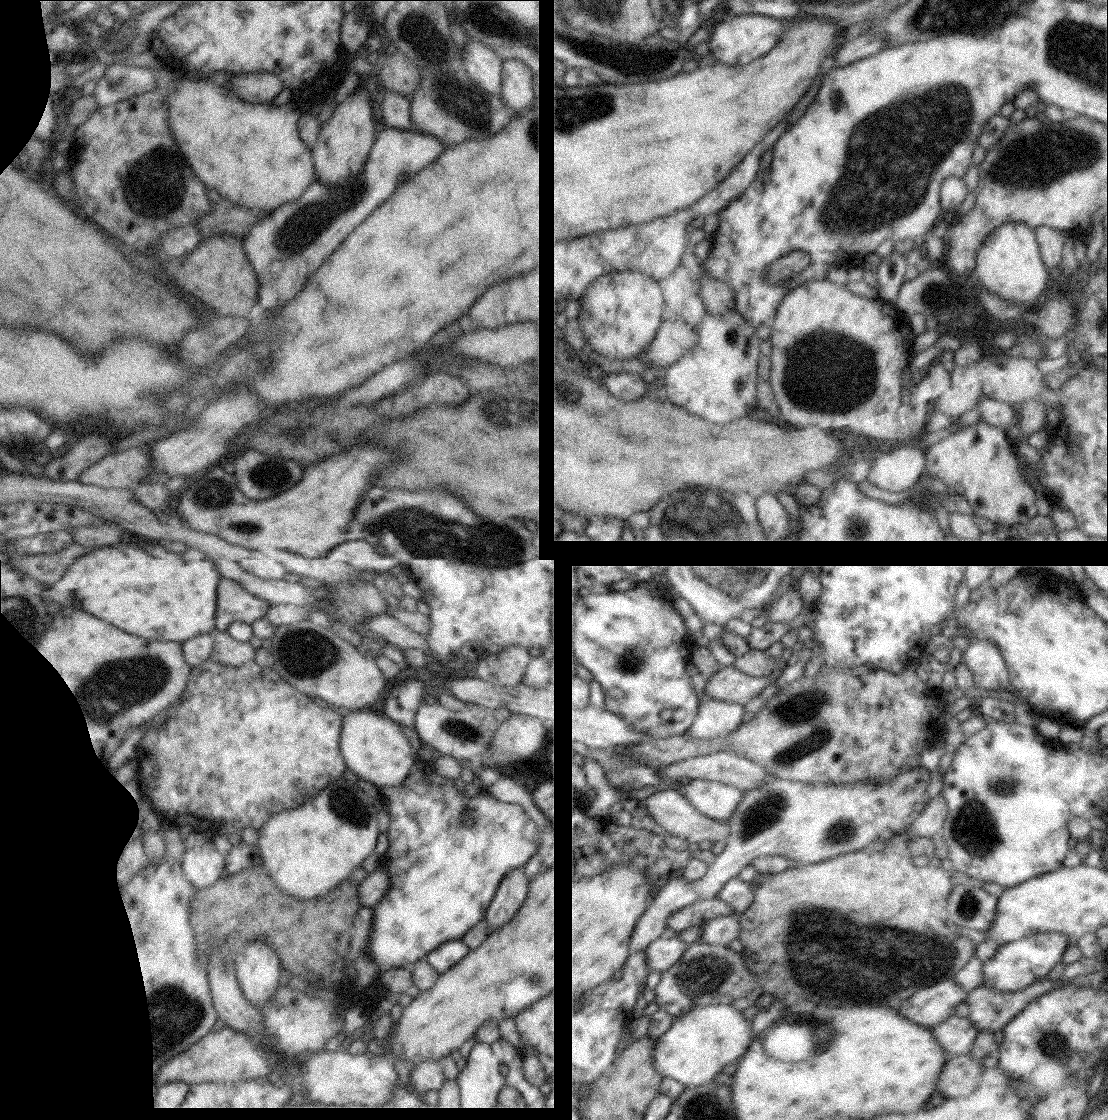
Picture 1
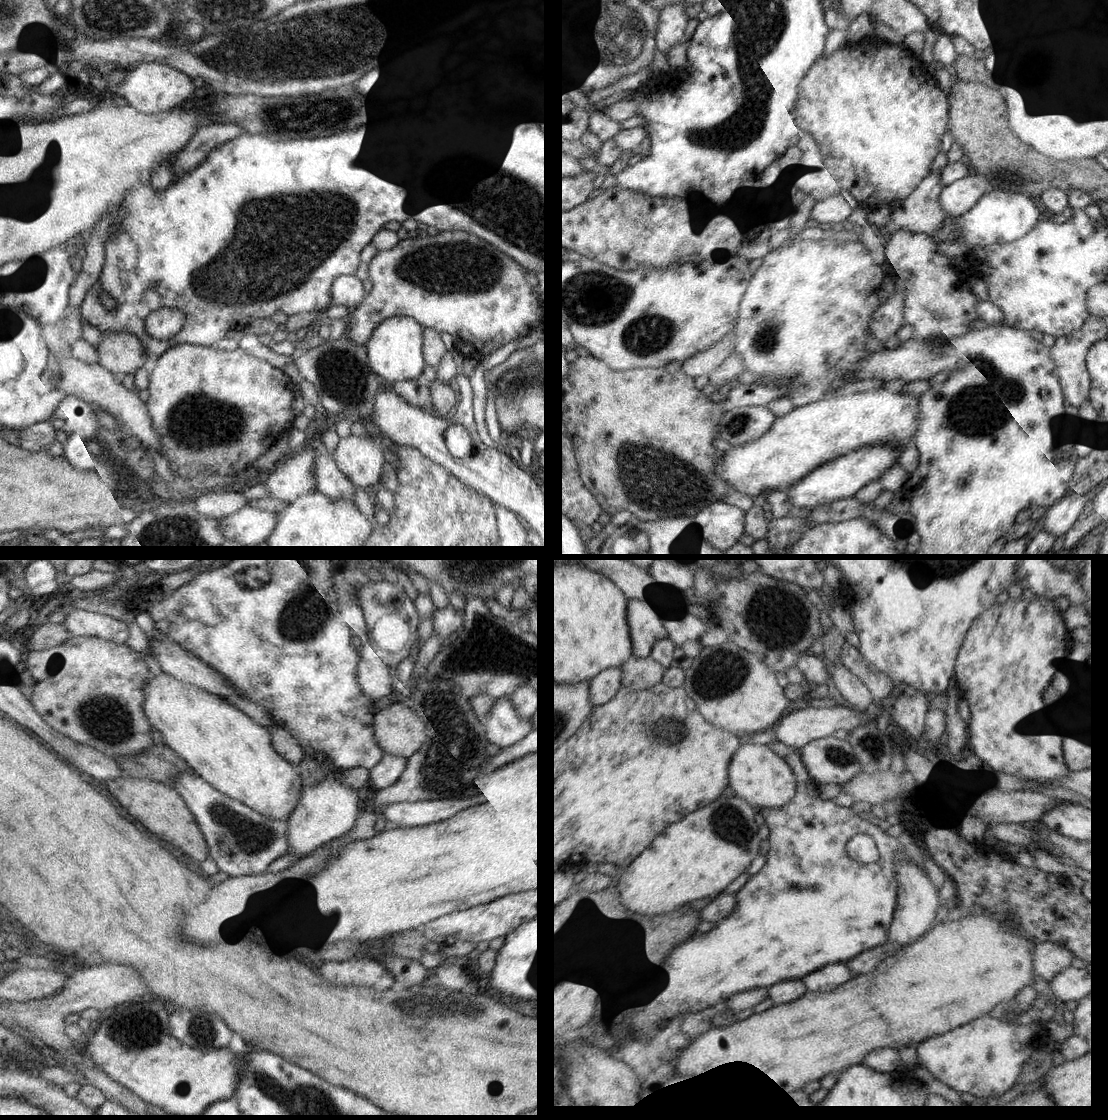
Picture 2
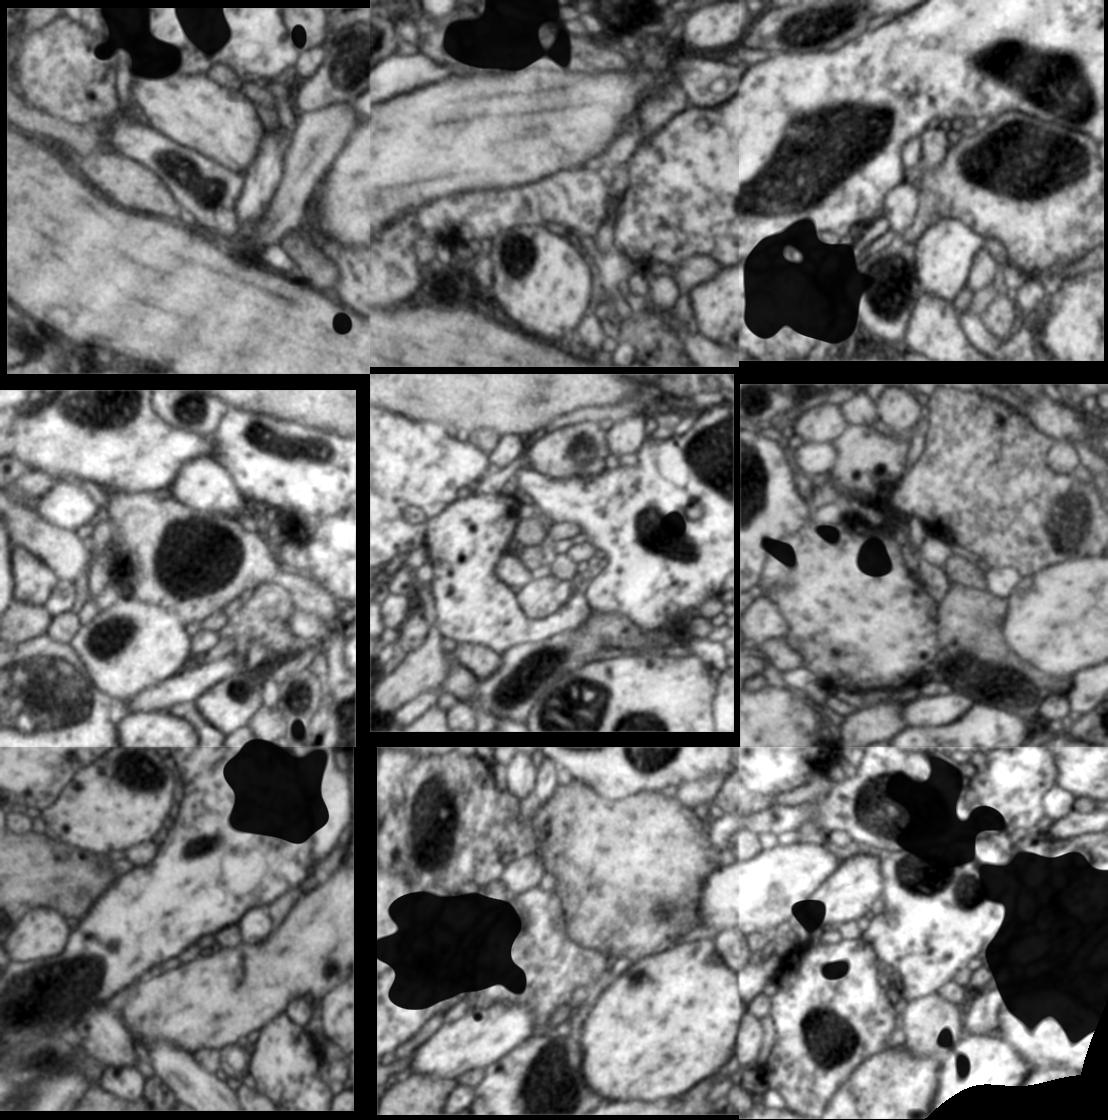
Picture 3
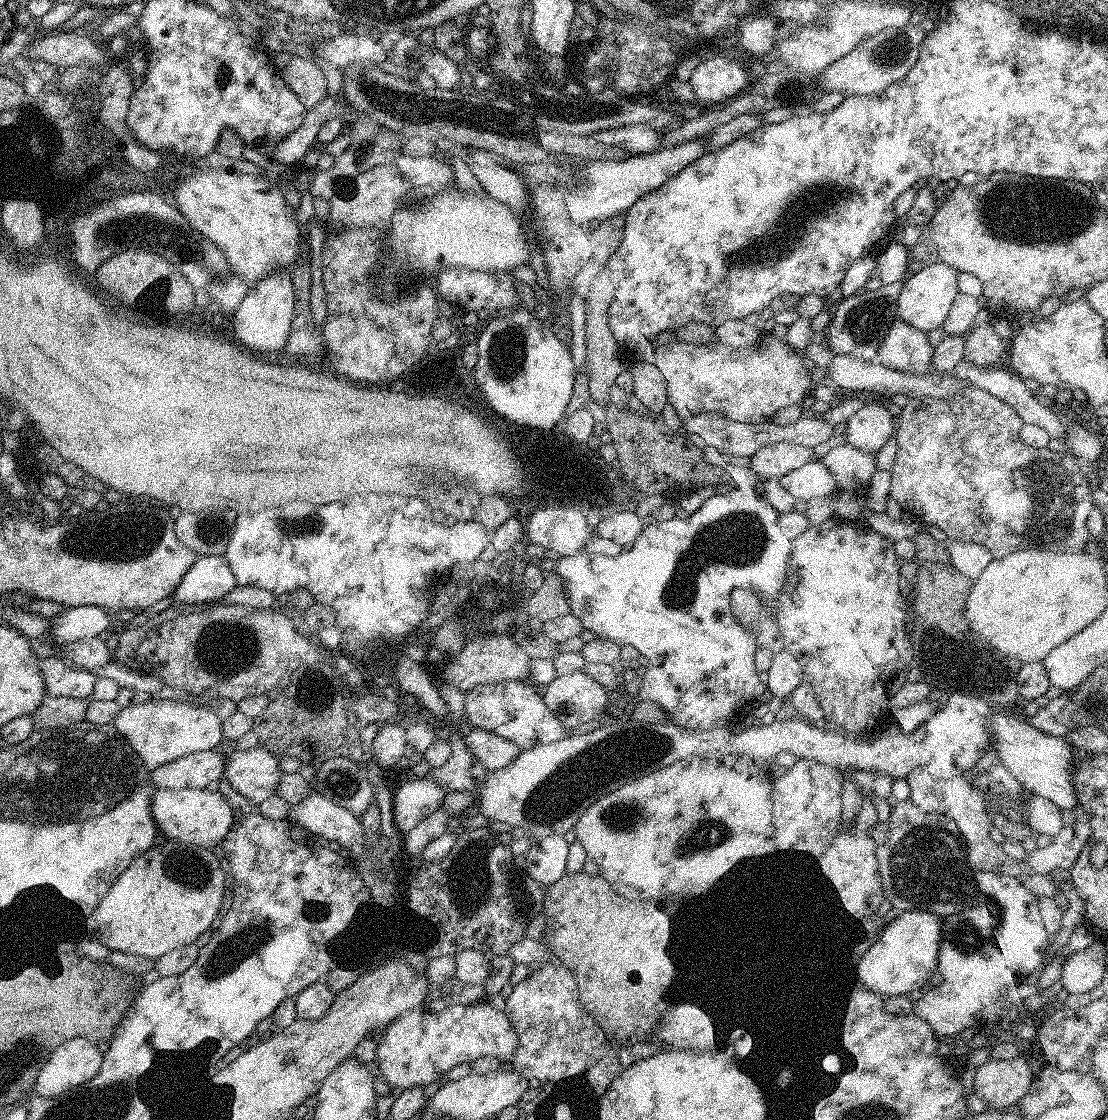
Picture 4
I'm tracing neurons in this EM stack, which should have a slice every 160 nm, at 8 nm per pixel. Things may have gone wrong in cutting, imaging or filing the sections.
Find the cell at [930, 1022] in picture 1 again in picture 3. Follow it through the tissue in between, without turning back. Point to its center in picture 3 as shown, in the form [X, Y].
[737, 947]

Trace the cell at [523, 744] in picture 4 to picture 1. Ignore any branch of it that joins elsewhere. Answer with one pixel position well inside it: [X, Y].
[633, 642]

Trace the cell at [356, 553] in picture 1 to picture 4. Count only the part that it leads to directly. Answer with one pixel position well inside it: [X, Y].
[211, 579]

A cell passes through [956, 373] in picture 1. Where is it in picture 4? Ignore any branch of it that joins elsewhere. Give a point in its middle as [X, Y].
[869, 427]

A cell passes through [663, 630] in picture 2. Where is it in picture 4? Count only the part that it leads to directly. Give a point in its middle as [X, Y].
[64, 680]

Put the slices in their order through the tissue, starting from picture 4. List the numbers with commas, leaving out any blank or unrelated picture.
4, 3, 2, 1

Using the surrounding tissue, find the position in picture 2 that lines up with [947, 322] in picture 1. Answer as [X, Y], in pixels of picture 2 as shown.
[332, 393]

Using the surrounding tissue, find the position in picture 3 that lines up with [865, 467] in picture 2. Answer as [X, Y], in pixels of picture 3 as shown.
[839, 907]

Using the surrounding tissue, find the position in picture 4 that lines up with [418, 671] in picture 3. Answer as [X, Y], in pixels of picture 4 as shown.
[448, 774]

